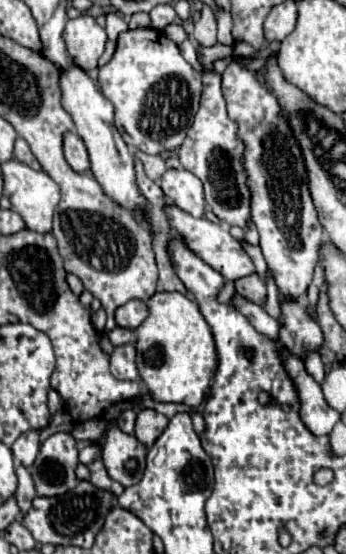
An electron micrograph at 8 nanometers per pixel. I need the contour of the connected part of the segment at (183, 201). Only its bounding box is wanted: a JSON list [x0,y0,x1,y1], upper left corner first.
[160,170,204,218]

